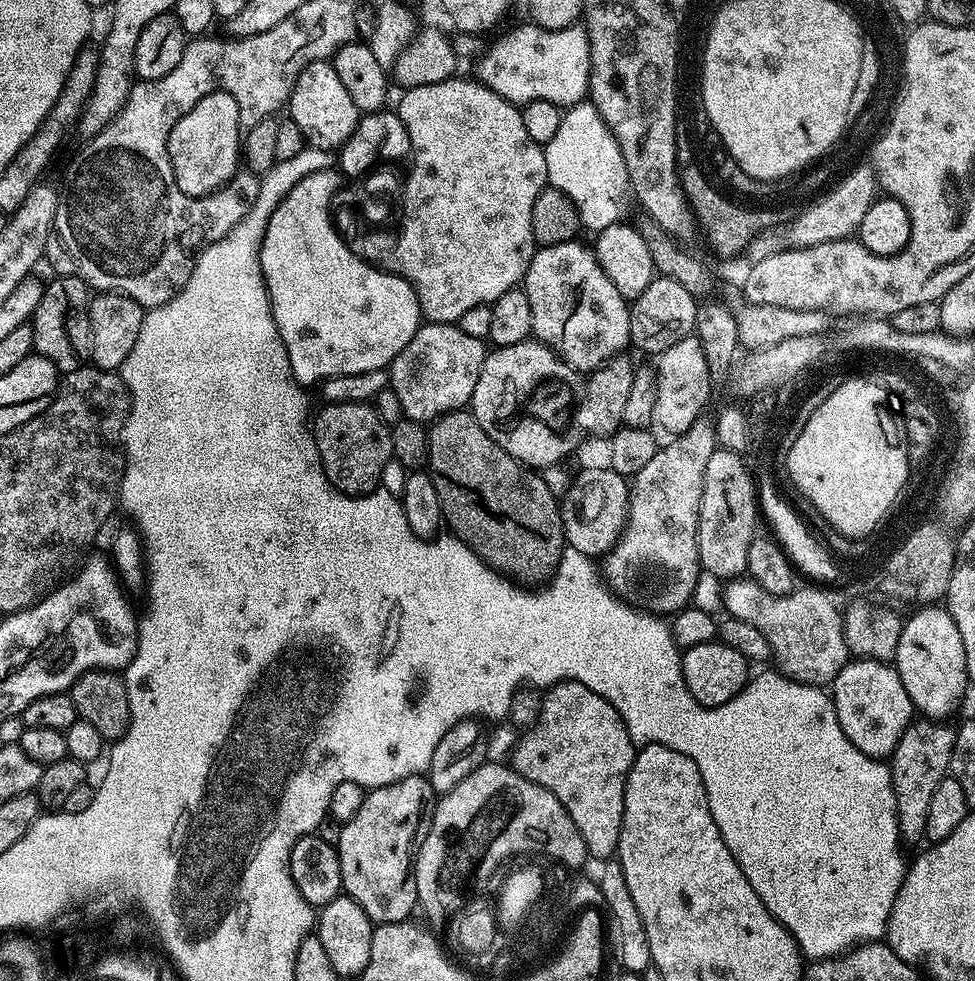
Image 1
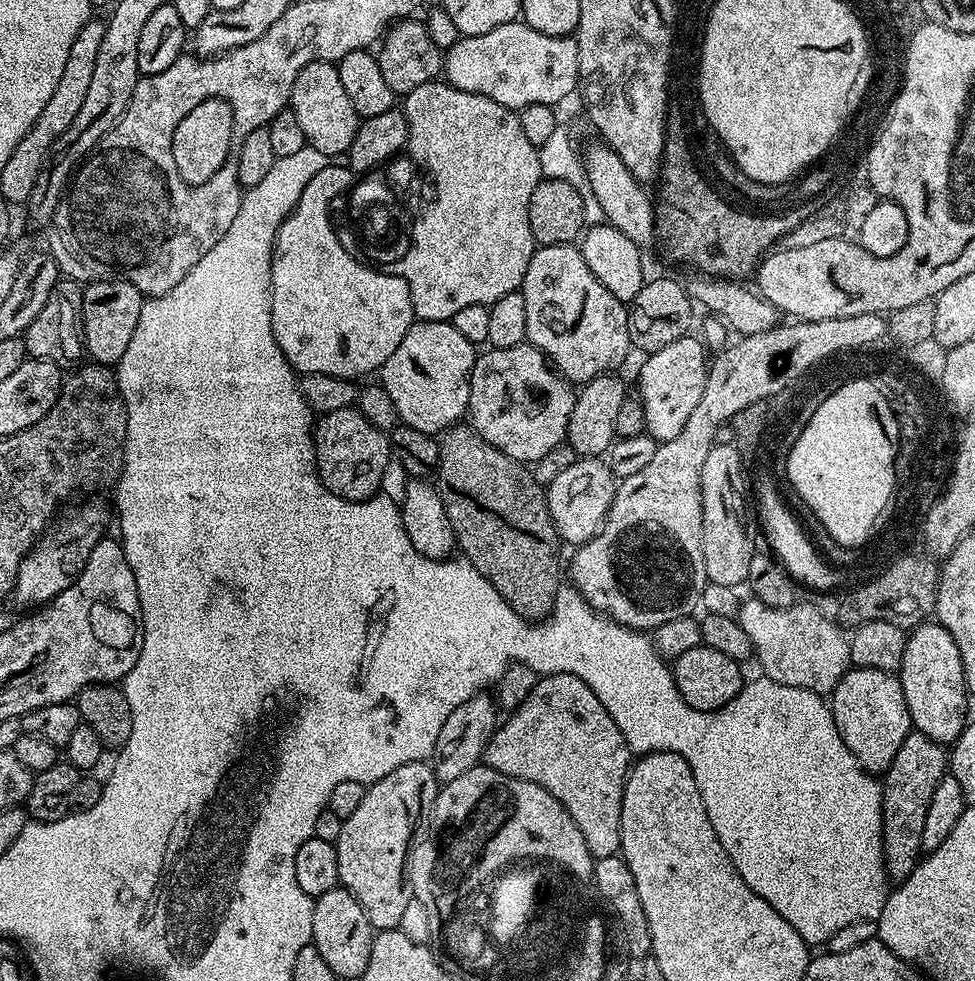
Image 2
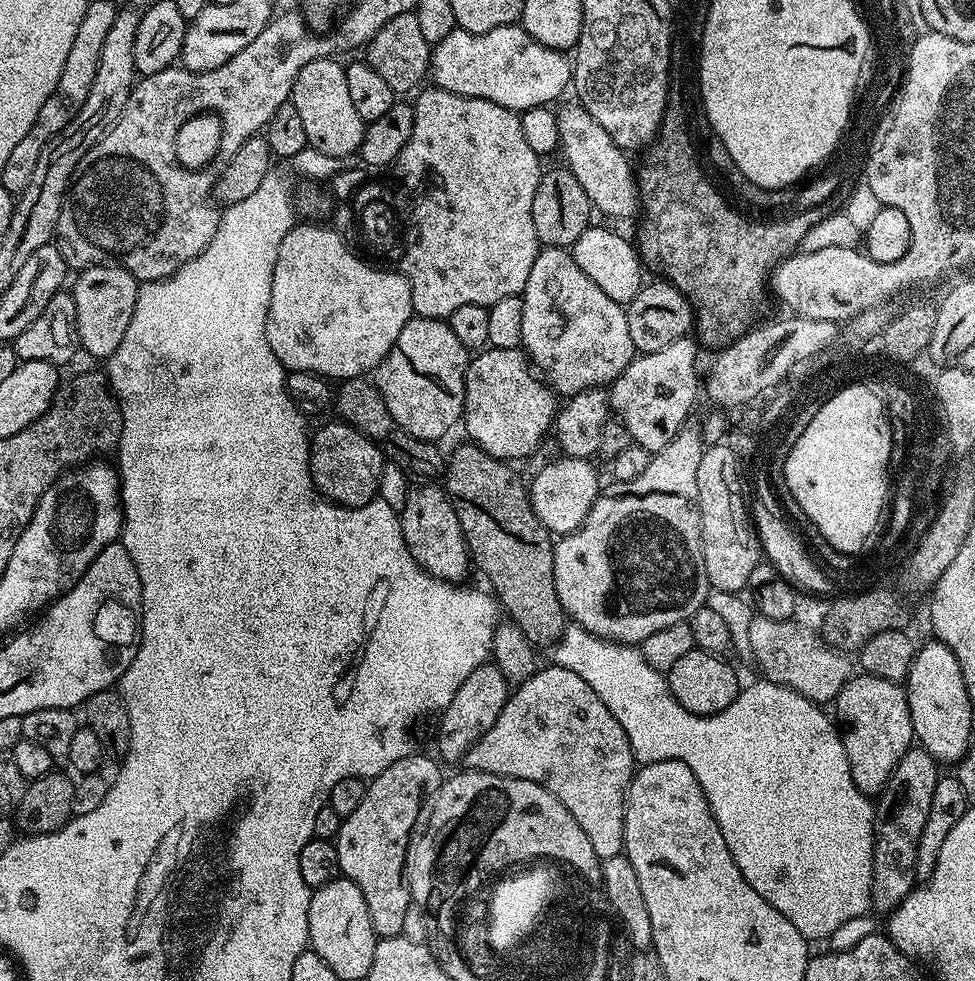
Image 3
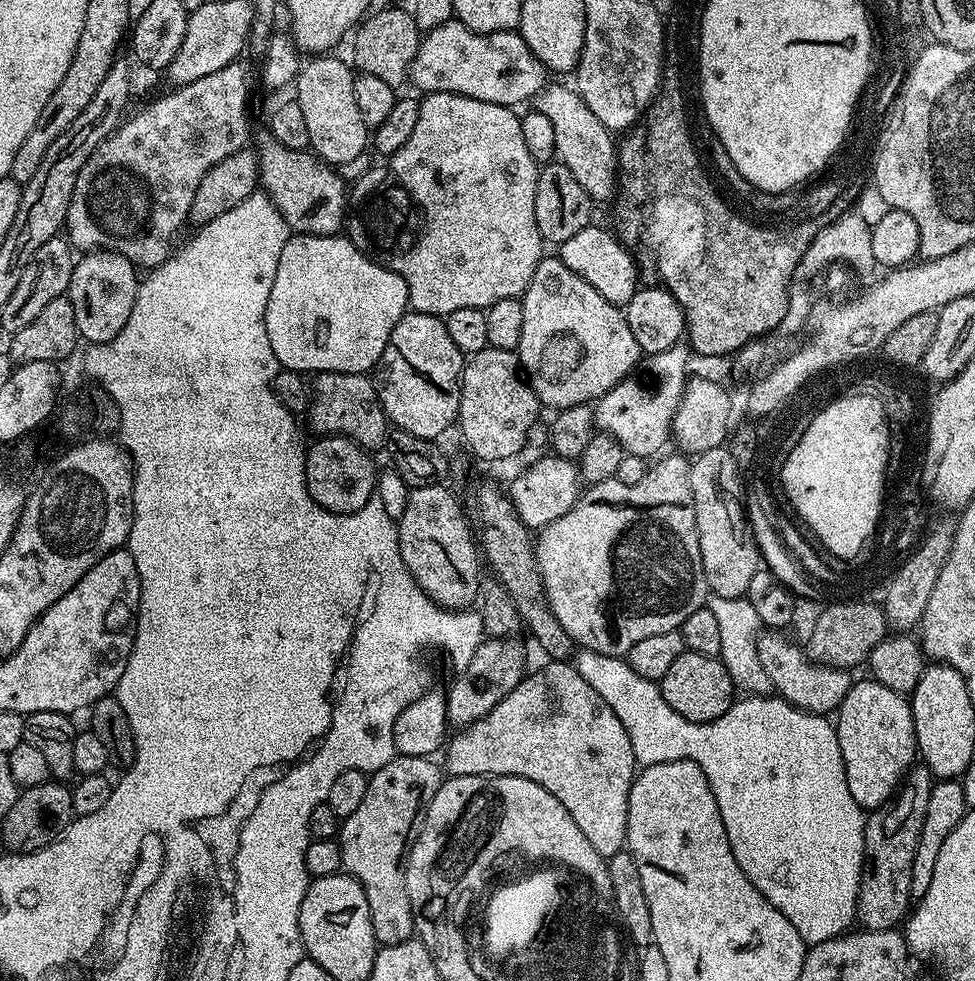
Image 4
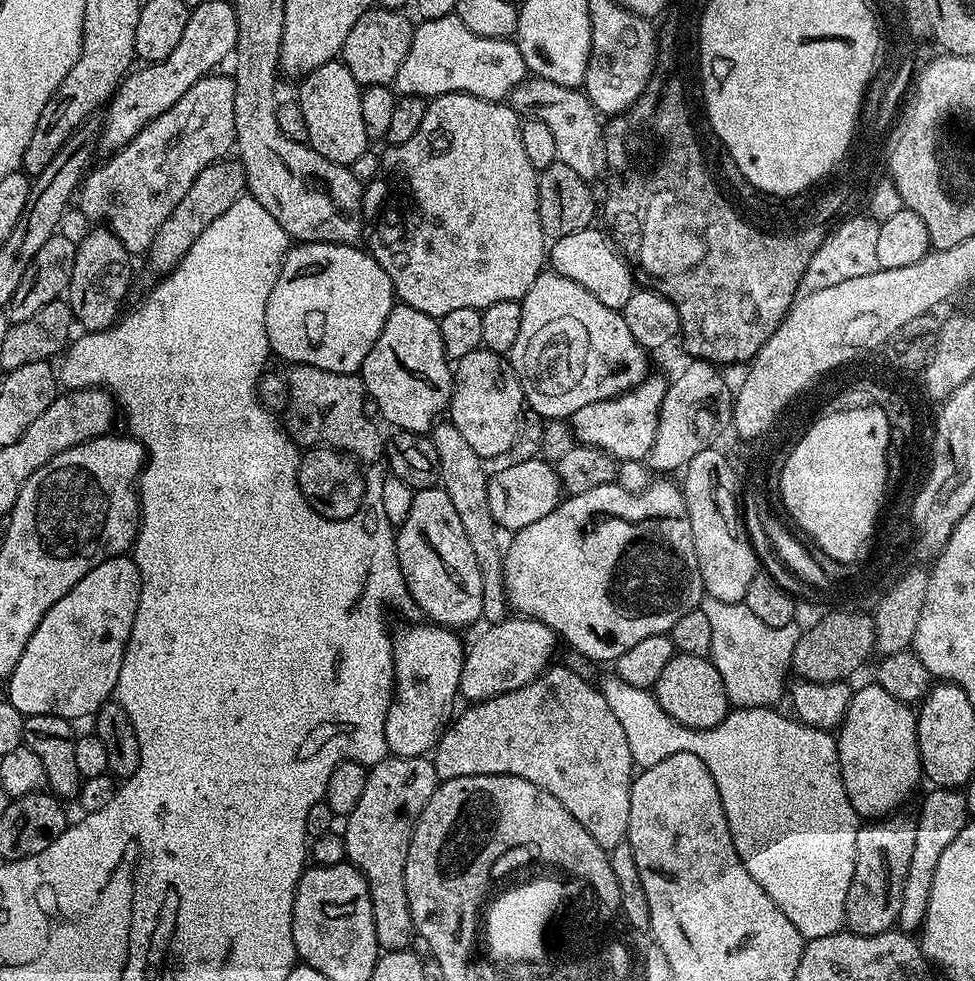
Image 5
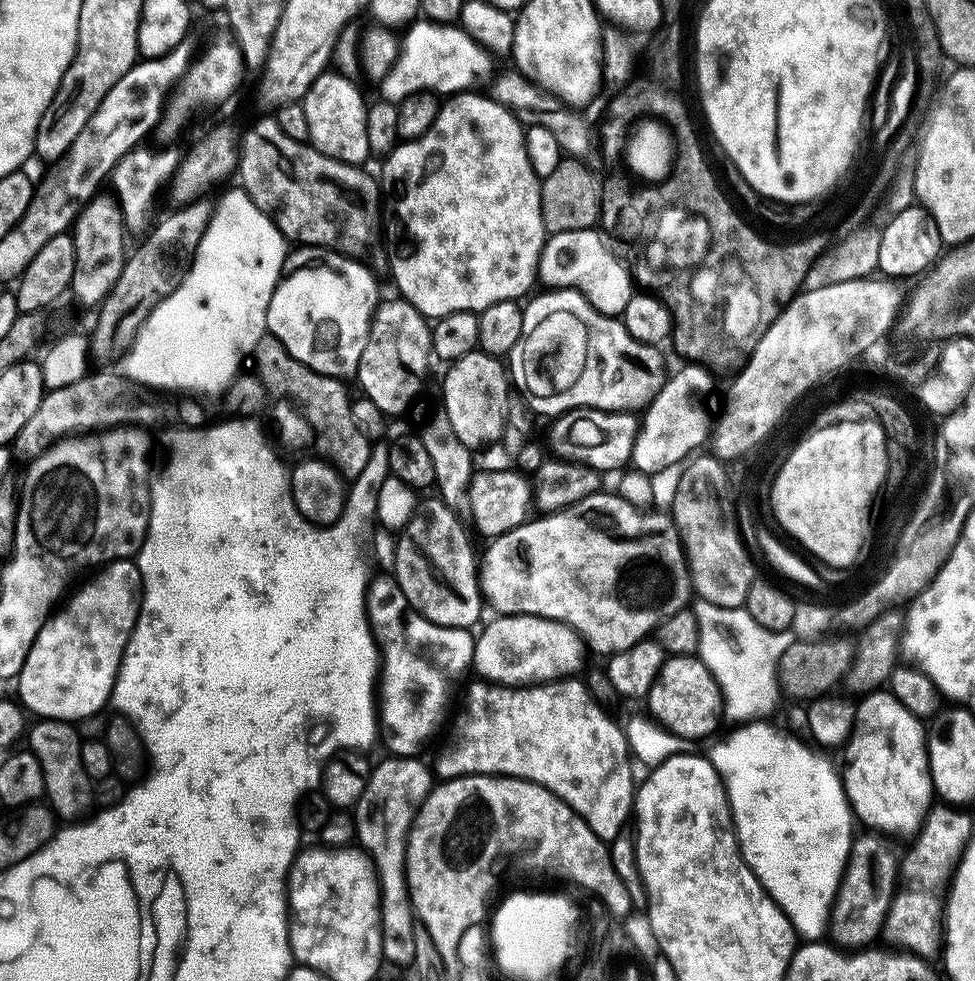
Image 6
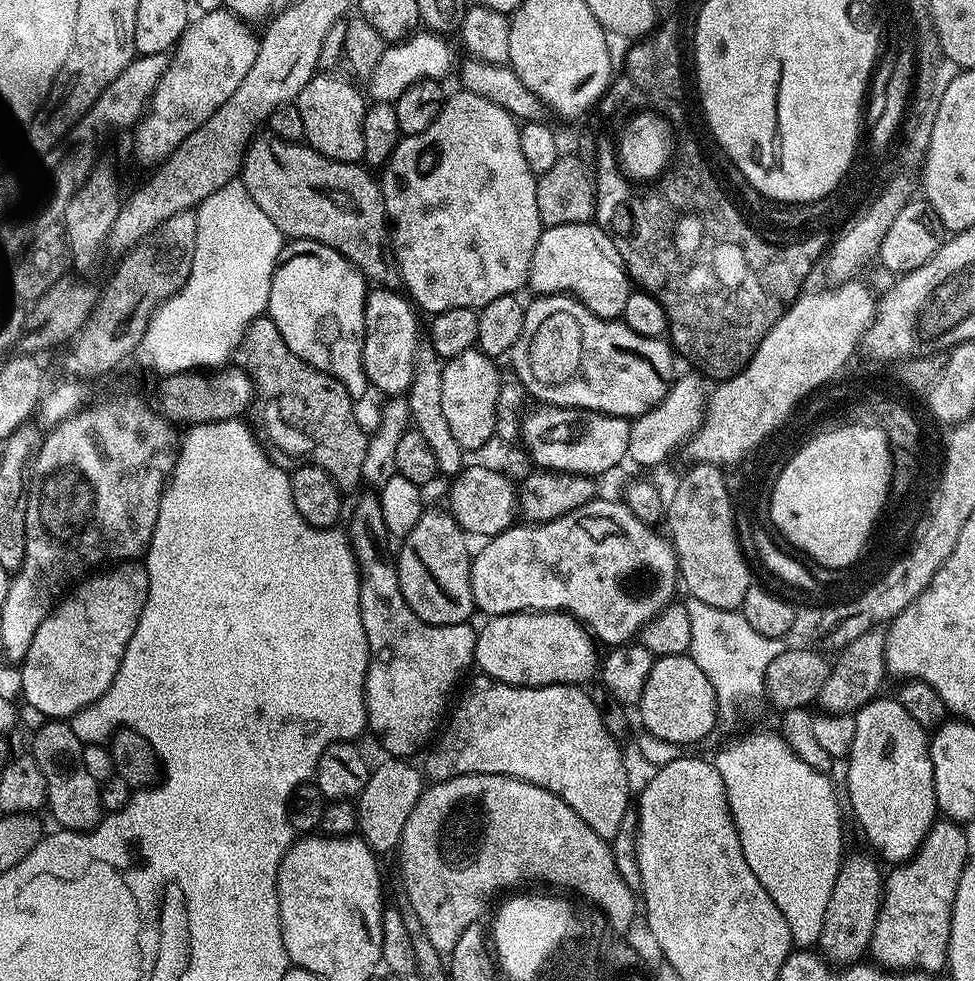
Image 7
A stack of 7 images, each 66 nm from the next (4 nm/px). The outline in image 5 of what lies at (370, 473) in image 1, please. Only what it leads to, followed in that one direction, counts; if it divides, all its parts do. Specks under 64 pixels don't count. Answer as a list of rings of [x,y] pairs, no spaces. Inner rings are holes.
[[[309,448],[298,460],[296,487],[302,490],[306,502],[310,502],[312,509],[322,514],[322,518],[342,522],[364,508],[366,479],[363,470],[361,461],[348,452],[339,452],[337,448]]]

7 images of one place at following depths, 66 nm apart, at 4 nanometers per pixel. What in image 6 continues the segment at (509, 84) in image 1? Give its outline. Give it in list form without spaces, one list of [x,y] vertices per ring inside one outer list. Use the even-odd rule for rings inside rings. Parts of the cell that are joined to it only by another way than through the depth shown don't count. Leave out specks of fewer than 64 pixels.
[[[420,18],[407,25],[404,34],[405,36],[402,36],[400,45],[400,53],[388,65],[387,72],[378,81],[379,95],[385,100],[399,102],[415,92],[434,92],[437,94],[467,92],[475,85],[472,84],[475,80],[484,80],[489,75],[488,80],[493,75],[493,53],[487,52],[486,49],[480,47],[474,38],[470,38],[470,34],[466,34],[464,29],[455,23],[436,23],[429,18]]]

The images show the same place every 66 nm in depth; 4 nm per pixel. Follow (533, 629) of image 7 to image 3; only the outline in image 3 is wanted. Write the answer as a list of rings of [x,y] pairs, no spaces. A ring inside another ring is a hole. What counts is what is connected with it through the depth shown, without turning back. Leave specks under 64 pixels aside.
[[[495,663],[478,666],[478,670],[474,670],[470,678],[466,678],[466,682],[462,682],[458,694],[450,698],[450,706],[446,706],[443,712],[439,713],[440,729],[436,732],[436,748],[441,756],[439,759],[463,761],[472,745],[478,742],[478,738],[482,738],[482,734],[486,734],[486,730],[490,730],[490,726],[498,722],[498,714],[509,695],[510,685]]]

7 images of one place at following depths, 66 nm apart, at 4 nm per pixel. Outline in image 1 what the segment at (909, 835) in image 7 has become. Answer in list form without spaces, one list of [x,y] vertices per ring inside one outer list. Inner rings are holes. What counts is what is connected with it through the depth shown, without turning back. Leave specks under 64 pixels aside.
[[[849,659],[830,685],[832,705],[838,714],[842,734],[874,760],[891,757],[902,734],[914,720],[914,709],[902,678],[891,663],[883,660]]]

